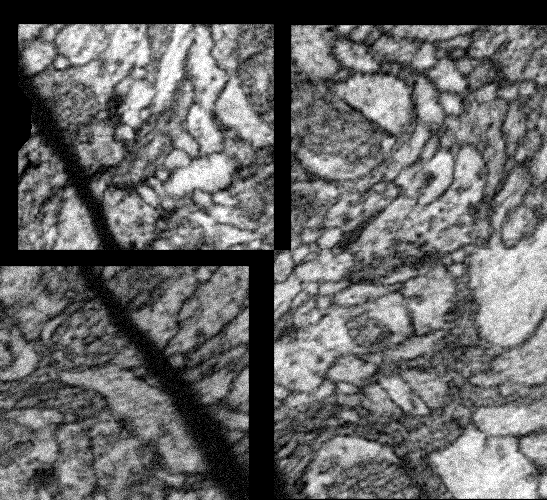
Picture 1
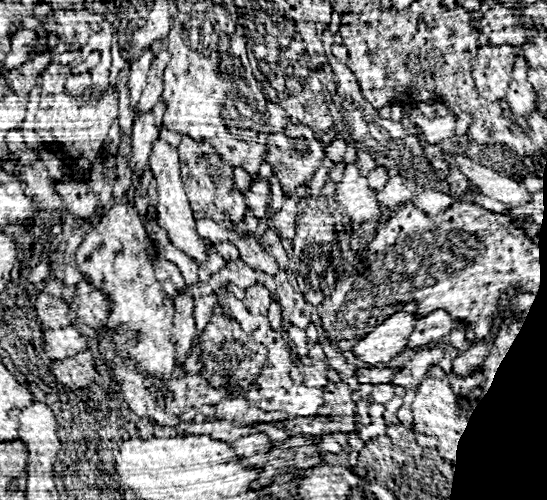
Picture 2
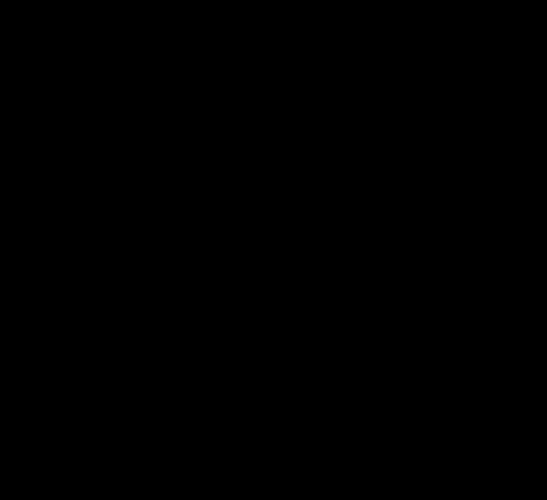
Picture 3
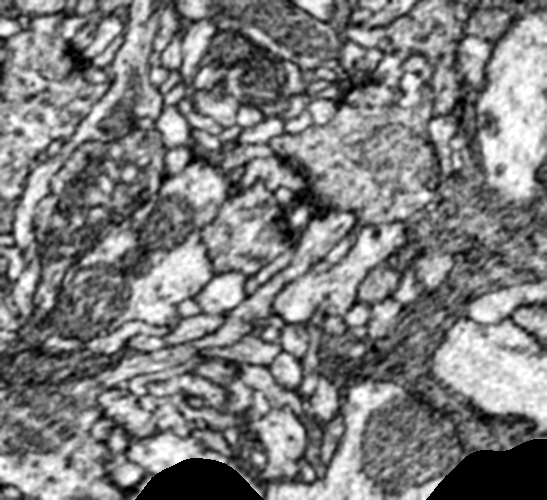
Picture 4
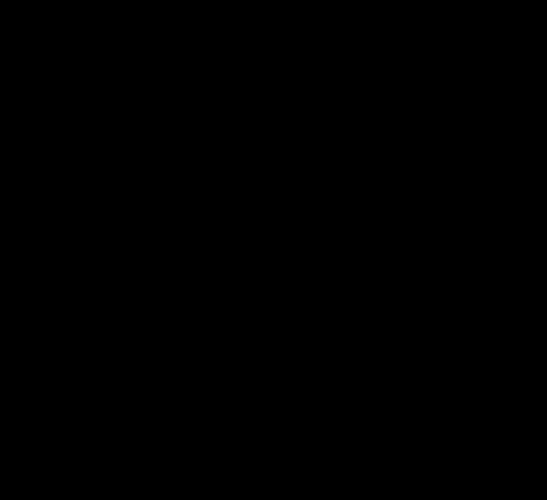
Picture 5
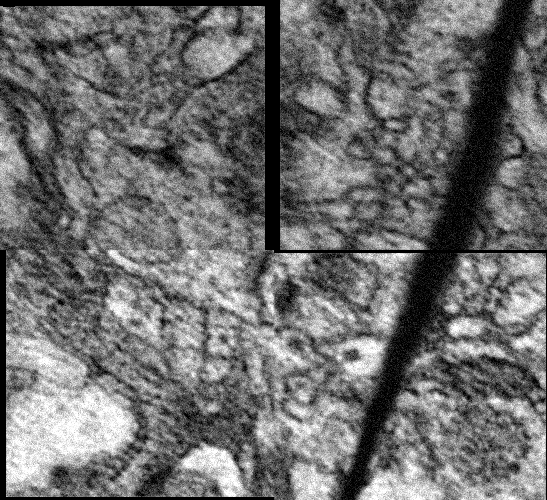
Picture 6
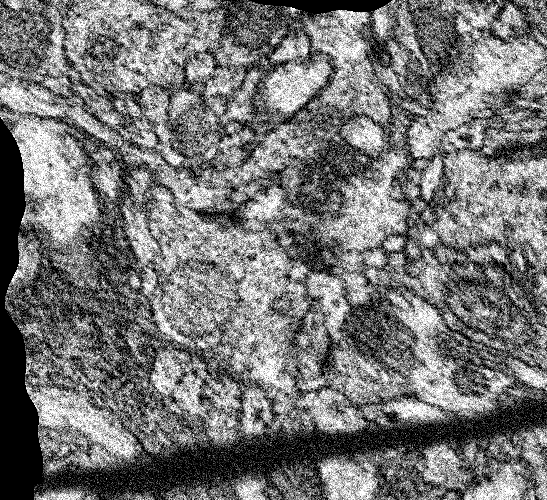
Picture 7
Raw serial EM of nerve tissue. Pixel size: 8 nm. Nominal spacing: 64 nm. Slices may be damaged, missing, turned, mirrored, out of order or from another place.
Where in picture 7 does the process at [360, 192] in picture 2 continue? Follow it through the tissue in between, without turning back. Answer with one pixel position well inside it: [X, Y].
[361, 132]

